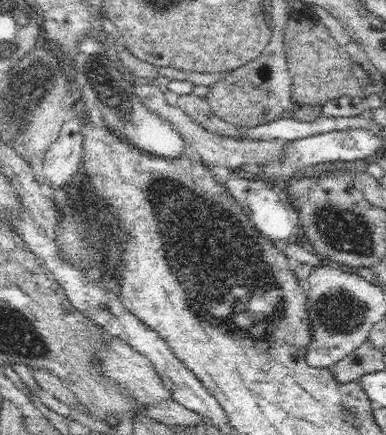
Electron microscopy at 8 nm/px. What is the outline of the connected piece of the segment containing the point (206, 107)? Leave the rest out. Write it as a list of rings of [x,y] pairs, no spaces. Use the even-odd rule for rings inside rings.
[[[193,93],[178,96],[177,105],[194,122],[201,124],[207,131],[221,133],[225,137],[237,138],[241,127],[225,122],[215,115],[205,97]]]

